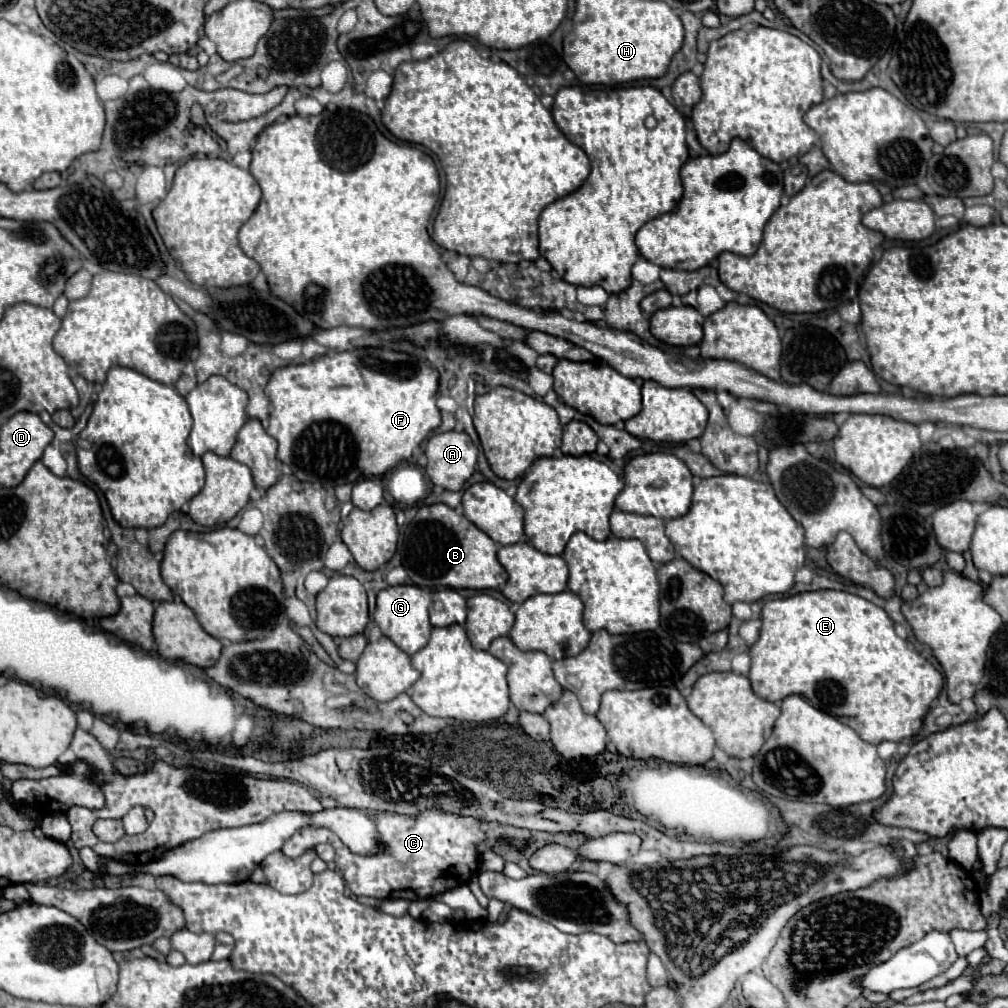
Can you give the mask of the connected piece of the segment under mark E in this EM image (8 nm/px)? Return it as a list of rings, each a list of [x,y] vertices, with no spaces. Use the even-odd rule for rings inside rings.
[[[839,590],[799,592],[763,604],[761,634],[749,648],[749,680],[755,694],[767,702],[781,702],[789,694],[807,698],[815,708],[837,716],[851,726],[865,742],[901,742],[921,730],[923,718],[943,688],[943,678],[931,662],[921,658],[905,640],[895,634],[893,620],[869,600]]]

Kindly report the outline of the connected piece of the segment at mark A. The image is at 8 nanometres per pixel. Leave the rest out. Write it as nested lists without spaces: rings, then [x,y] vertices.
[[[457,430],[433,434],[427,442],[425,454],[429,458],[425,470],[431,478],[431,482],[445,490],[461,490],[477,466],[477,446],[471,442],[471,438],[465,432],[457,432]]]

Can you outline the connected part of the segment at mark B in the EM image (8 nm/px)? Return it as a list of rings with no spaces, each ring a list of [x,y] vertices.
[[[445,504],[421,506],[413,522],[403,534],[399,548],[403,568],[413,584],[423,588],[473,588],[491,590],[507,582],[507,572],[497,560],[497,544],[479,528],[475,528],[465,516],[457,514]]]

